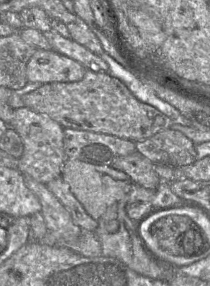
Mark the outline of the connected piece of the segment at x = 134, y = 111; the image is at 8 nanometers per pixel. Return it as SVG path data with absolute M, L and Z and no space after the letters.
M86 70L84 77L77 82L53 82L42 84L36 90L23 96L24 106L41 113L64 128L84 130L113 135L133 142L152 137L161 130L171 128L172 121L155 107L138 100L127 86L108 72Z

